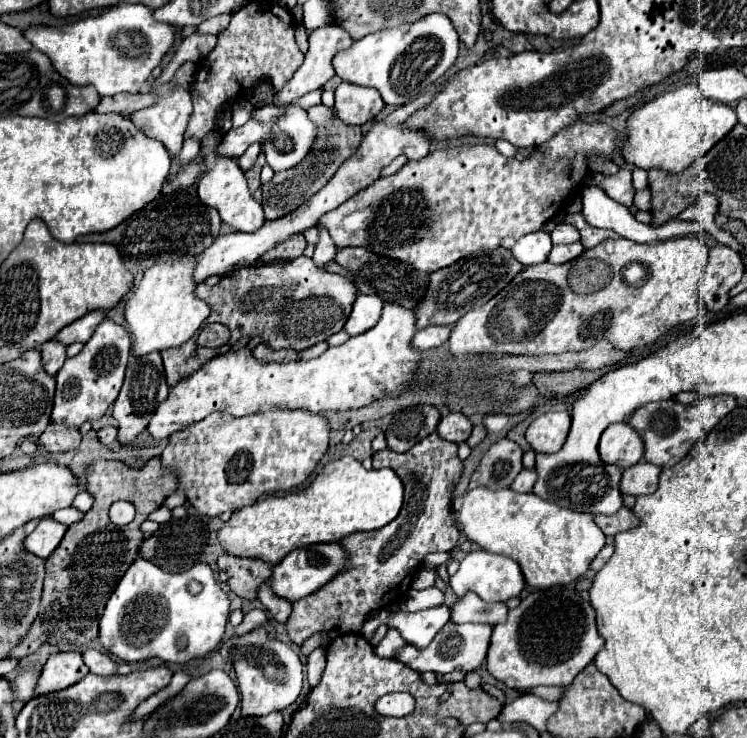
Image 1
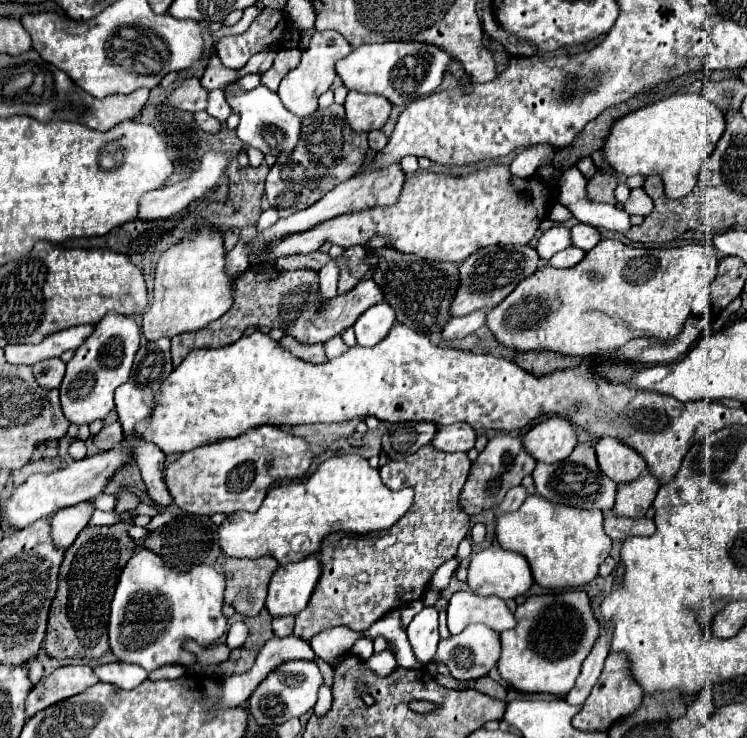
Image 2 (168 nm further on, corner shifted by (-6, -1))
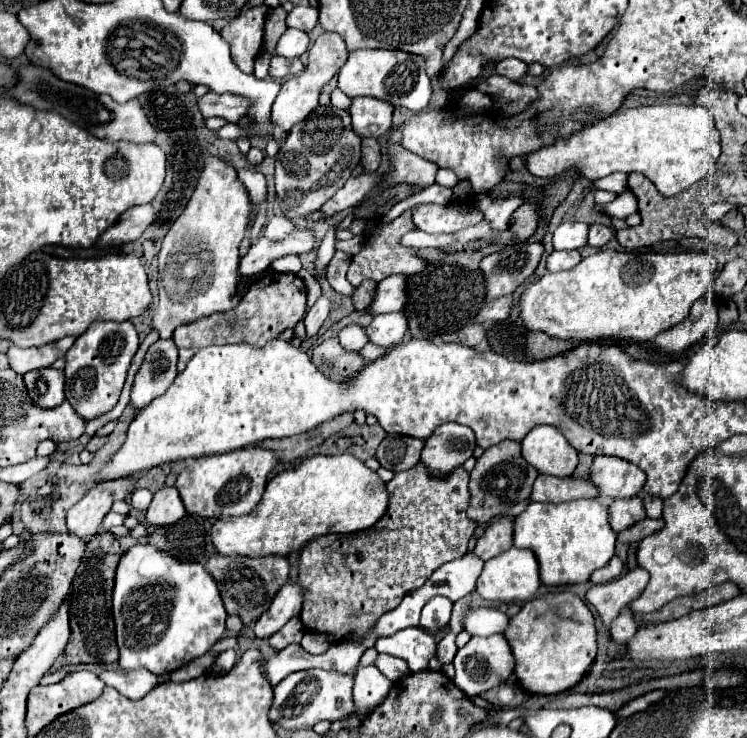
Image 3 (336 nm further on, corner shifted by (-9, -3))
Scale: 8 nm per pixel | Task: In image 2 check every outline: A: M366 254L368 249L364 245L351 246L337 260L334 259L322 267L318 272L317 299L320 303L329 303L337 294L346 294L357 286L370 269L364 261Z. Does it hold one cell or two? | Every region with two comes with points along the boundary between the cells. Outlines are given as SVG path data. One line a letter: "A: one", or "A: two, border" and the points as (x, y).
A: two, border (337, 260), (338, 277), (336, 287), (338, 293)

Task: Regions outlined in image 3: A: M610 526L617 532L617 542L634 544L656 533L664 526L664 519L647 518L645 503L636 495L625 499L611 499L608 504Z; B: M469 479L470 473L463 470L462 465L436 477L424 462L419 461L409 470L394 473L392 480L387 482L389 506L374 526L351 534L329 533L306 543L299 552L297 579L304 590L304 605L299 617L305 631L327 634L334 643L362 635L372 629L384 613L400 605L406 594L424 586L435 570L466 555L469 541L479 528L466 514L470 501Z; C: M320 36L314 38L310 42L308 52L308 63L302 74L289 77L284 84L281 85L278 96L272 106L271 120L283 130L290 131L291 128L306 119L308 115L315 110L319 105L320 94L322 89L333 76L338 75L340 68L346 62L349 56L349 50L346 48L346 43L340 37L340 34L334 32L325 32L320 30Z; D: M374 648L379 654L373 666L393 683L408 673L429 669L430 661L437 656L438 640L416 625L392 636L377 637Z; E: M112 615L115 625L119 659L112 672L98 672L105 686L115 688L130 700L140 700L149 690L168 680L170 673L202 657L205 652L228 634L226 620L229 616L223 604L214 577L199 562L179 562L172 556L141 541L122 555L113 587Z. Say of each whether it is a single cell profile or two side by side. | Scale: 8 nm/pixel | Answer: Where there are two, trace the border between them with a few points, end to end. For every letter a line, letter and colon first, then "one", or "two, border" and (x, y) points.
A: two, border (646, 518), (642, 518), (617, 532)
B: one
C: one
D: two, border (379, 653), (389, 653), (401, 657), (407, 664), (409, 672)
E: two, border (116, 667), (124, 669), (142, 667), (157, 675), (165, 674), (167, 676)

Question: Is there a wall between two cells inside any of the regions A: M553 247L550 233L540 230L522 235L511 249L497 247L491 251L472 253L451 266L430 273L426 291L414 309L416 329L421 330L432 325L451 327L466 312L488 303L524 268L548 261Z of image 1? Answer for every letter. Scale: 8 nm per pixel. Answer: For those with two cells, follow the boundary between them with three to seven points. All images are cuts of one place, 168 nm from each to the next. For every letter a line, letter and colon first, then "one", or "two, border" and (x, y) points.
A: two, border (508, 250), (515, 259), (524, 267)

